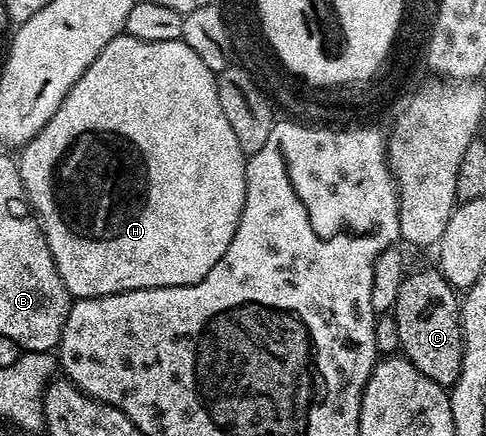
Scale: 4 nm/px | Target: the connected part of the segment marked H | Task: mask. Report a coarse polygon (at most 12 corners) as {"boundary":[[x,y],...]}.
{"boundary":[[110,41],[19,148],[73,300],[194,285],[246,201],[216,76]]}

